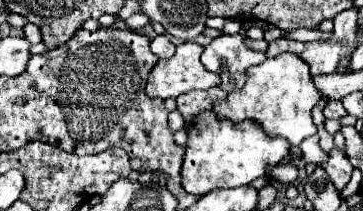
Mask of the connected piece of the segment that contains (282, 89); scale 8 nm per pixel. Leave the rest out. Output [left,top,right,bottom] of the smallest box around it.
[213,53,321,147]

